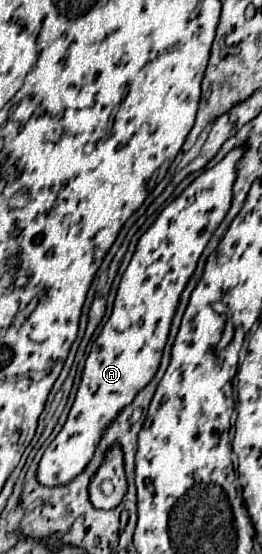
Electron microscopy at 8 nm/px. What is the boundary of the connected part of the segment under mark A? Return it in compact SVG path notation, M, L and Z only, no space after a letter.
M235 148L217 166L205 170L139 238L137 250L117 290L113 318L109 318L103 326L103 332L97 336L97 344L93 342L91 354L85 362L83 378L67 422L57 438L47 446L39 462L37 480L41 484L55 486L73 480L91 460L101 438L101 430L155 376L167 342L171 316L177 308L177 292L181 294L185 288L205 244L229 210L231 186L235 182L235 162L241 154L243 150Z

